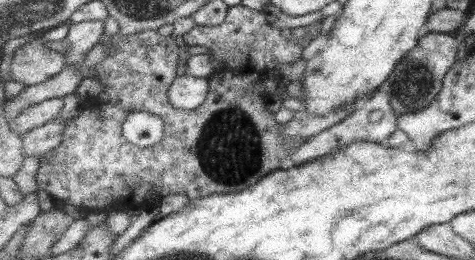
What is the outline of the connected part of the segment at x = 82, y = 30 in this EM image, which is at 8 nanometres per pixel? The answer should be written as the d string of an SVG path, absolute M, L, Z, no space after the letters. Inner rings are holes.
M83 21L79 24L69 25L66 39L69 49L65 52L67 66L74 69L74 65L85 63L91 49L101 43L105 33L105 21Z

